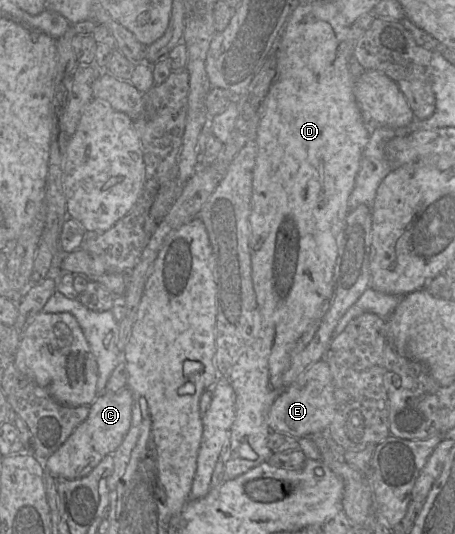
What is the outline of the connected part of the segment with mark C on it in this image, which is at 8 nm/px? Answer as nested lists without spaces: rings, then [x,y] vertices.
[[[129,388],[119,392],[103,392],[89,406],[88,417],[79,424],[65,443],[47,459],[44,467],[55,478],[69,480],[87,476],[101,460],[114,453],[129,432],[132,421],[133,395]]]

